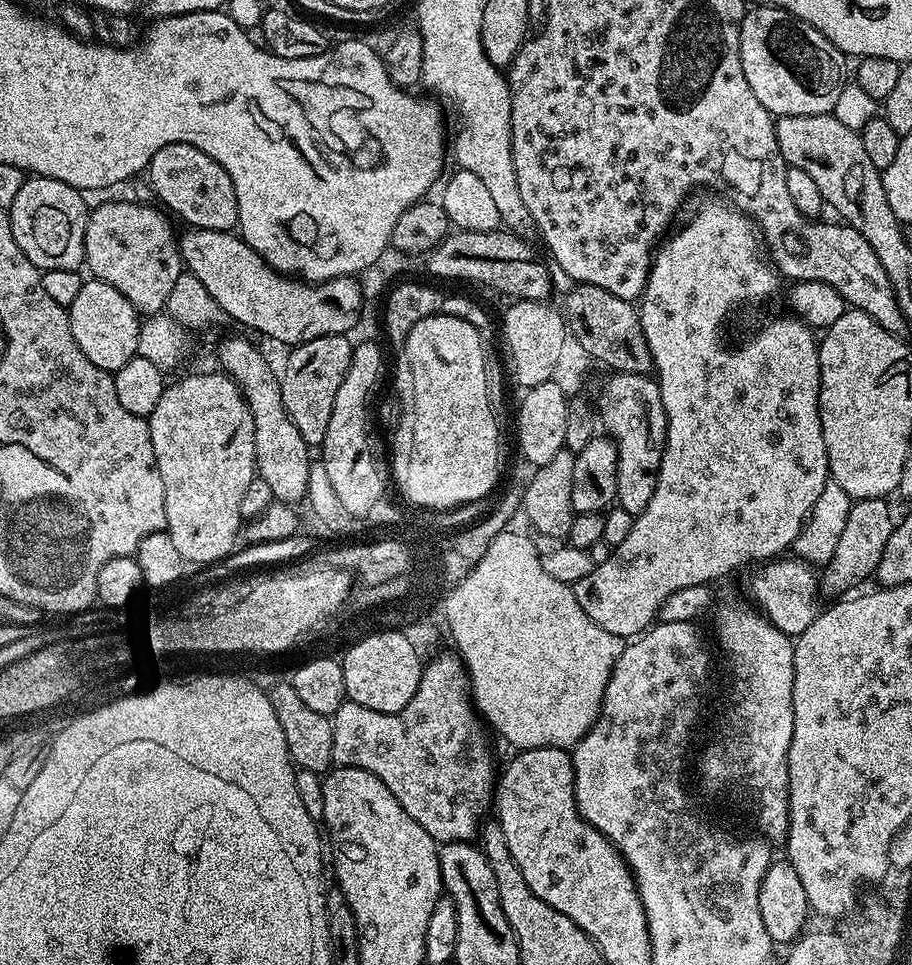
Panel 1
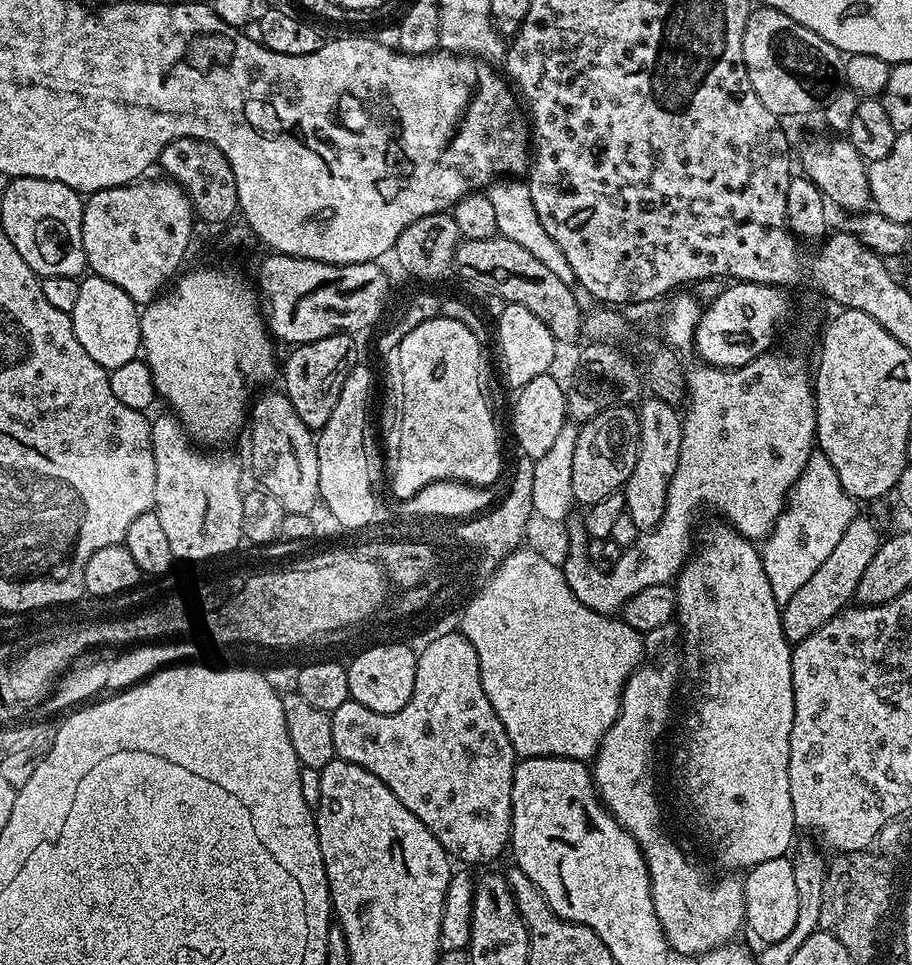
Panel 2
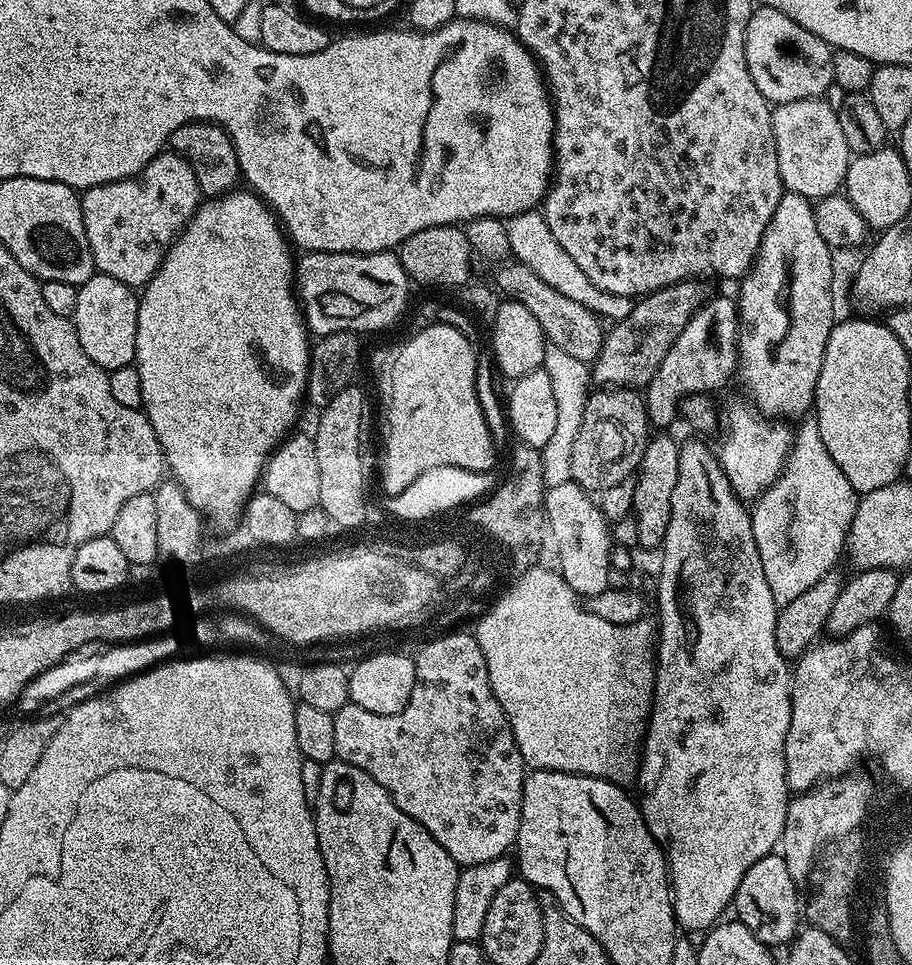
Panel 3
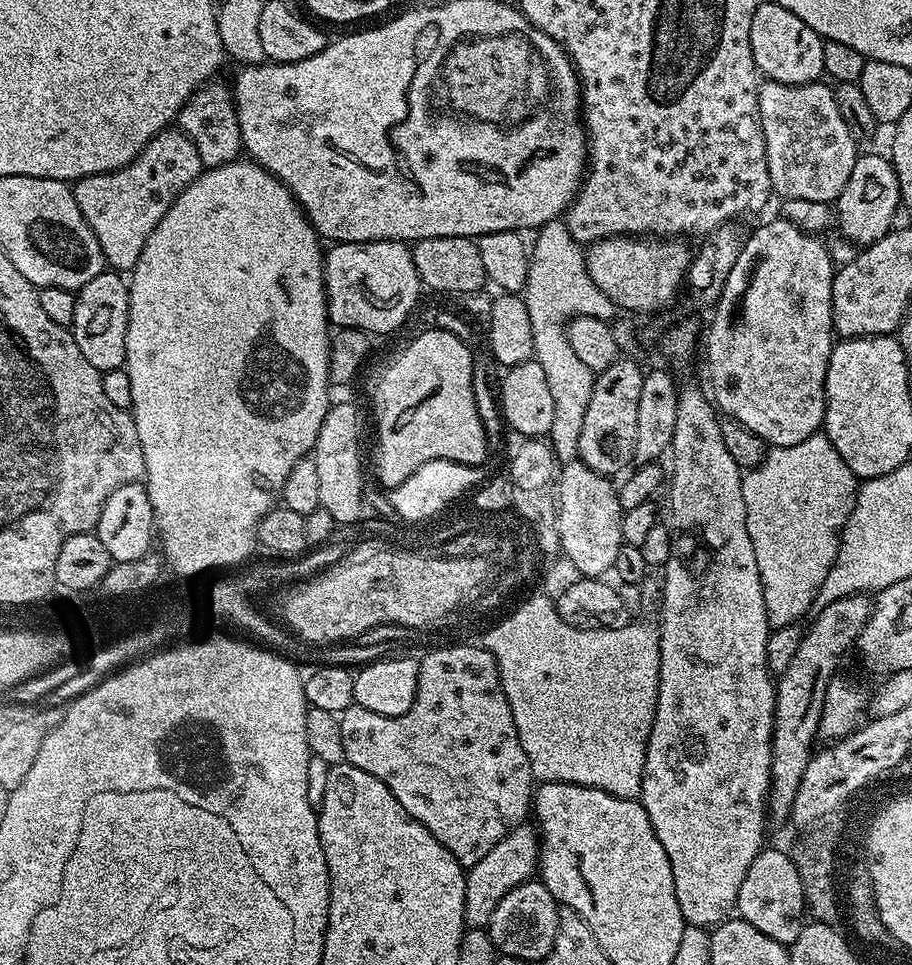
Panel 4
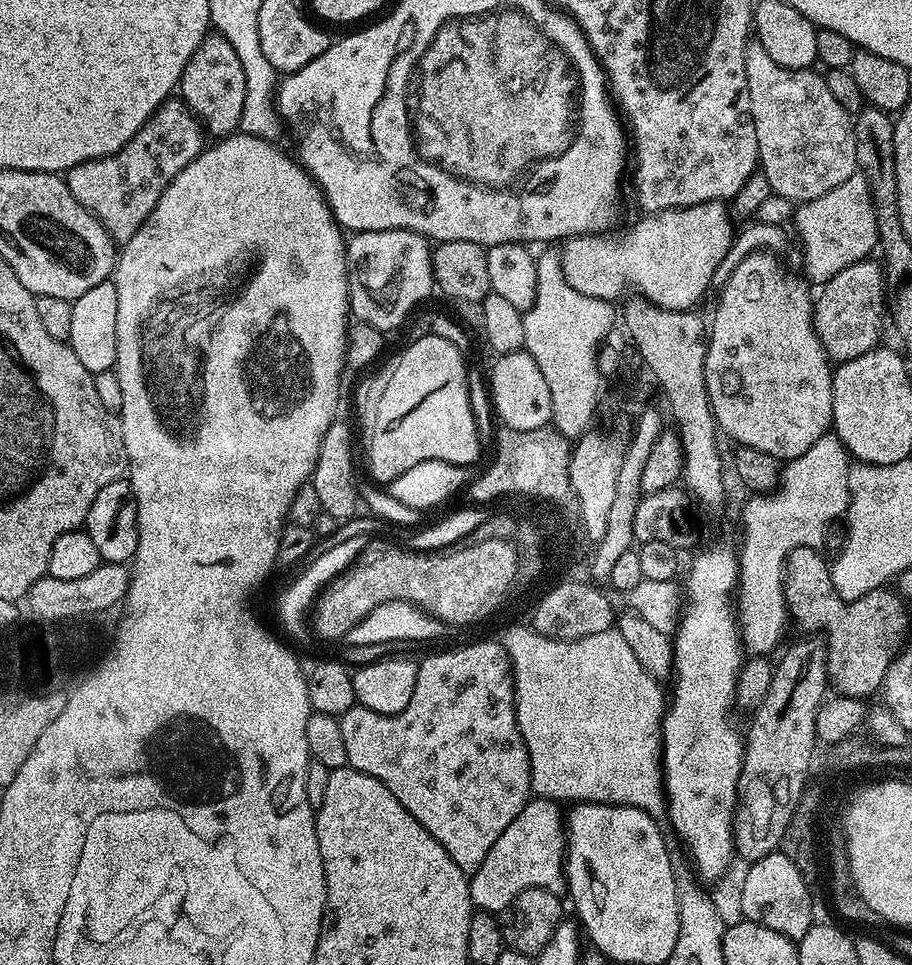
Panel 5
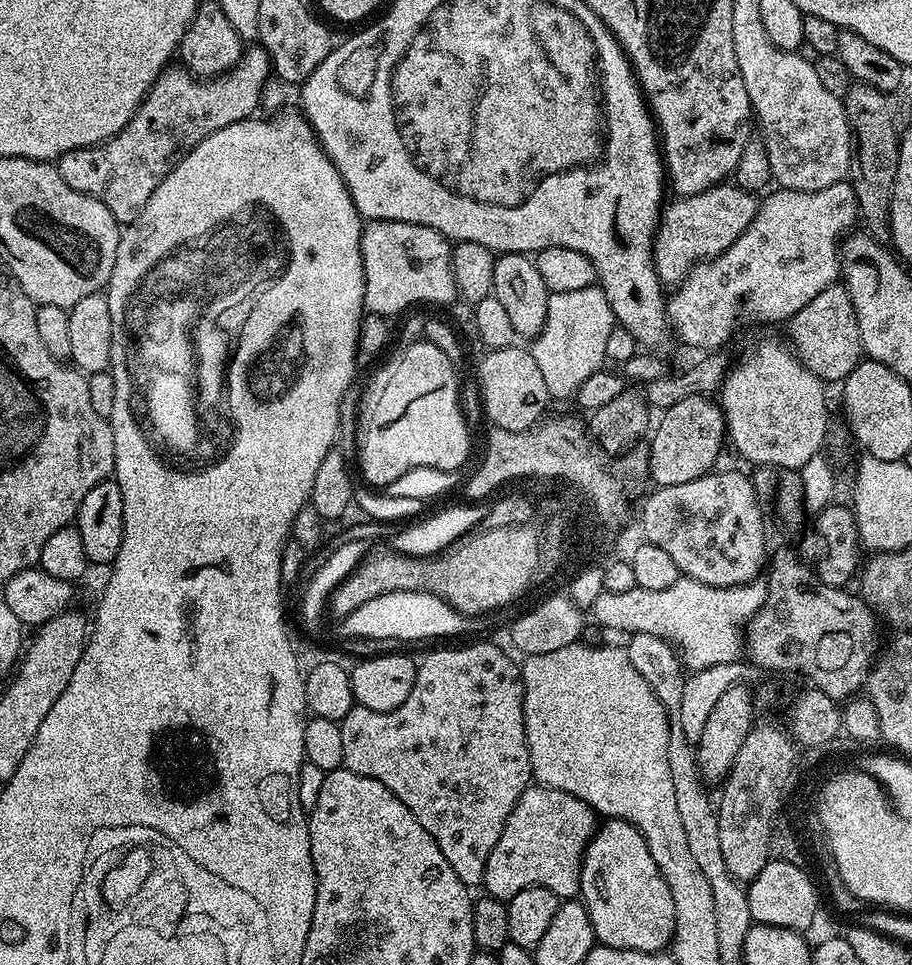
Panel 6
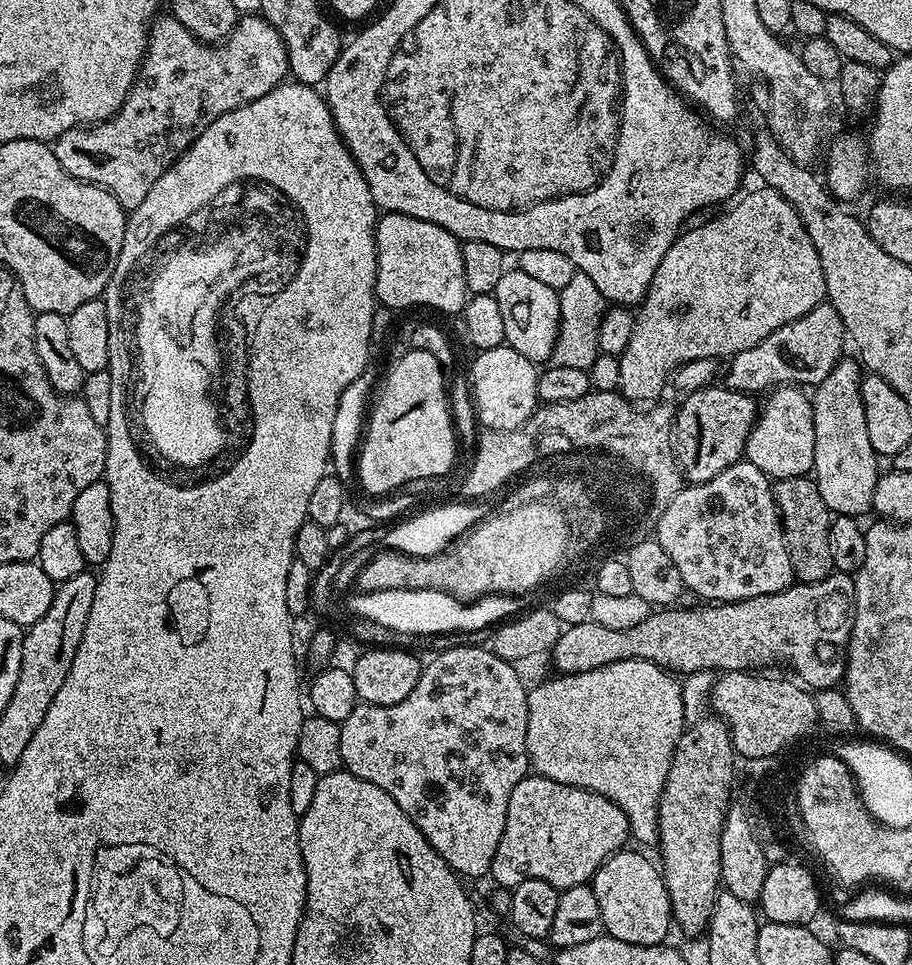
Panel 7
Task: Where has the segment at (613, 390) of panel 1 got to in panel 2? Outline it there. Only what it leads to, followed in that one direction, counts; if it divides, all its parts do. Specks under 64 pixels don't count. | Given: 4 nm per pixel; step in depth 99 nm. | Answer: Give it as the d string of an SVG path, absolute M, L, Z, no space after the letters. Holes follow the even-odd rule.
M648 398L639 405L638 417L638 447L634 452L636 461L632 473L622 487L622 493L626 515L633 520L634 526L640 528L641 533L646 533L658 526L666 508L668 484L678 464L678 454L682 444L682 416L677 409L671 408L666 402Z

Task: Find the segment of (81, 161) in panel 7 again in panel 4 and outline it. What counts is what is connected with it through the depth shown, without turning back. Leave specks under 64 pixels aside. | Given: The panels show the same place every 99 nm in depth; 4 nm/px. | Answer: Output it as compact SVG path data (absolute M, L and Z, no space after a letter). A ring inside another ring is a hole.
M169 126L156 135L126 166L113 172L94 174L75 181L72 193L78 202L78 210L82 210L82 218L86 218L90 230L94 230L94 238L98 238L98 246L102 246L104 263L109 269L121 274L131 273L154 226L162 222L166 210L170 210L178 194L182 194L182 190L190 186L190 182L198 179L201 171L202 165L198 158L198 150L194 150L194 142L190 142L190 138L186 138L186 134L181 132L179 127Z

